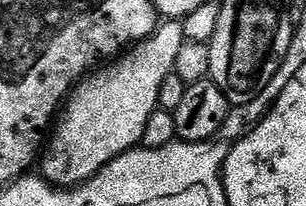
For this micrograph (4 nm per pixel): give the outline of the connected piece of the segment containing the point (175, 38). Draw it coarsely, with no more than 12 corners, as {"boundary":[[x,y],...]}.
{"boundary":[[182,21],[96,69],[62,103],[42,177],[88,182],[143,141]]}

